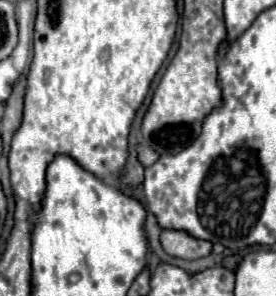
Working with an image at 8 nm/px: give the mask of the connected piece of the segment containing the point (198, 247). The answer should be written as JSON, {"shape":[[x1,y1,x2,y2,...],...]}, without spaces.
{"shape":[[163,230,161,234,163,250,171,256,183,256,187,260,209,256,213,244,209,240,199,240,187,234,185,230]]}

